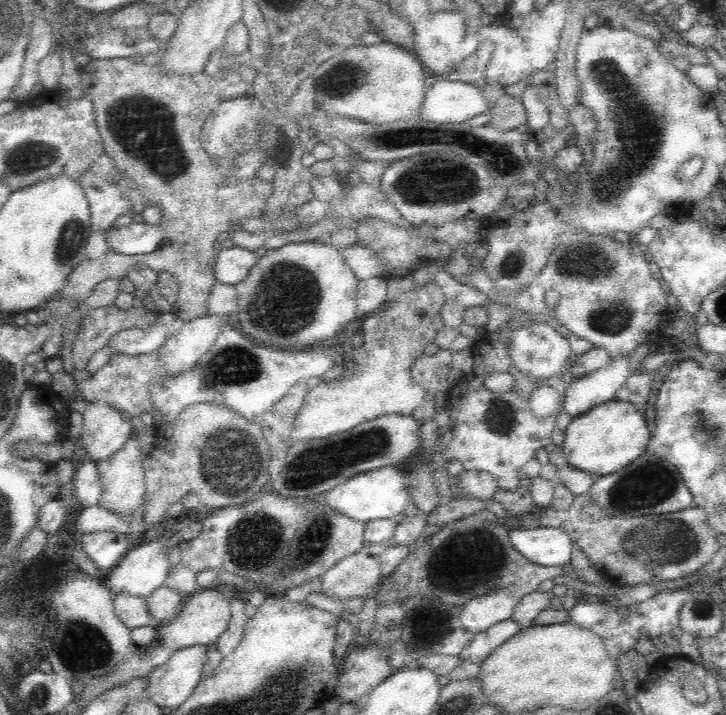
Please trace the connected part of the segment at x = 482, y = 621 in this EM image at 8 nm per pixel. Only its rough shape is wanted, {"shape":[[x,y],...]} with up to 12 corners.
{"shape":[[507,590],[473,598],[457,624],[470,636],[512,619]]}

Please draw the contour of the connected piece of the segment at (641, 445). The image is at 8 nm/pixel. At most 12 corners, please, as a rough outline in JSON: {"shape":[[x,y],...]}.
{"shape":[[610,400],[565,430],[567,464],[595,478],[646,453],[631,402]]}

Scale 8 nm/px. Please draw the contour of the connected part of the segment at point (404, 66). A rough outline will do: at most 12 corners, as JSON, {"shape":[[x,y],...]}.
{"shape":[[381,41],[312,74],[318,111],[370,124],[419,118],[429,76]]}

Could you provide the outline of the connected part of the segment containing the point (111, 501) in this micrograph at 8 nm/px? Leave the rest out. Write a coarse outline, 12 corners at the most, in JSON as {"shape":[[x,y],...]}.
{"shape":[[132,437],[95,462],[100,508],[119,515],[143,504],[145,476]]}

